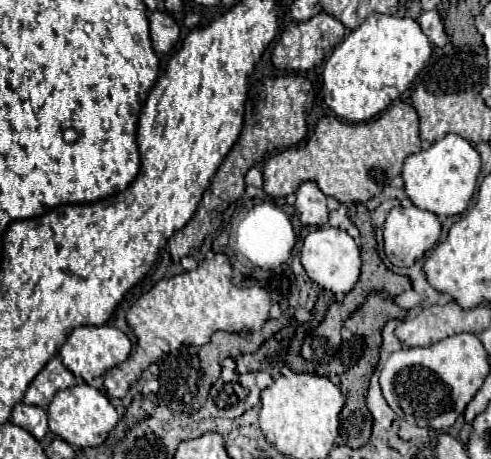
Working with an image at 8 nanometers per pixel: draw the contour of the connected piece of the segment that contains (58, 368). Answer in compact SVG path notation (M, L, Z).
M55 356L39 374L37 378L31 382L23 402L25 404L33 404L33 406L41 406L47 408L55 396L57 390L75 386L75 376L63 366L63 362L59 360L59 356Z

